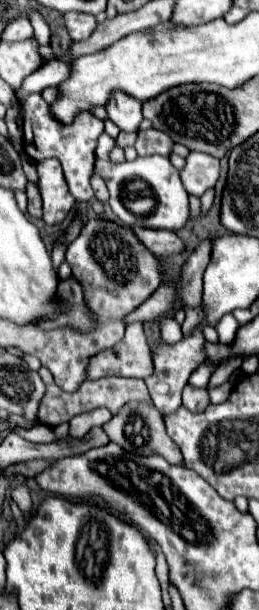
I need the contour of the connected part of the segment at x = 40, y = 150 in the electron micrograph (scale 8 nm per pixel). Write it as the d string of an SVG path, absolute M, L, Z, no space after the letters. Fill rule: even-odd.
M27 94L21 104L23 110L23 146L25 154L39 162L43 158L57 158L63 166L65 180L69 184L71 194L77 202L87 202L93 198L93 188L89 184L93 164L95 164L95 146L97 138L103 132L103 122L93 116L91 112L79 112L71 124L61 124L51 112L49 104L43 100L41 94Z

